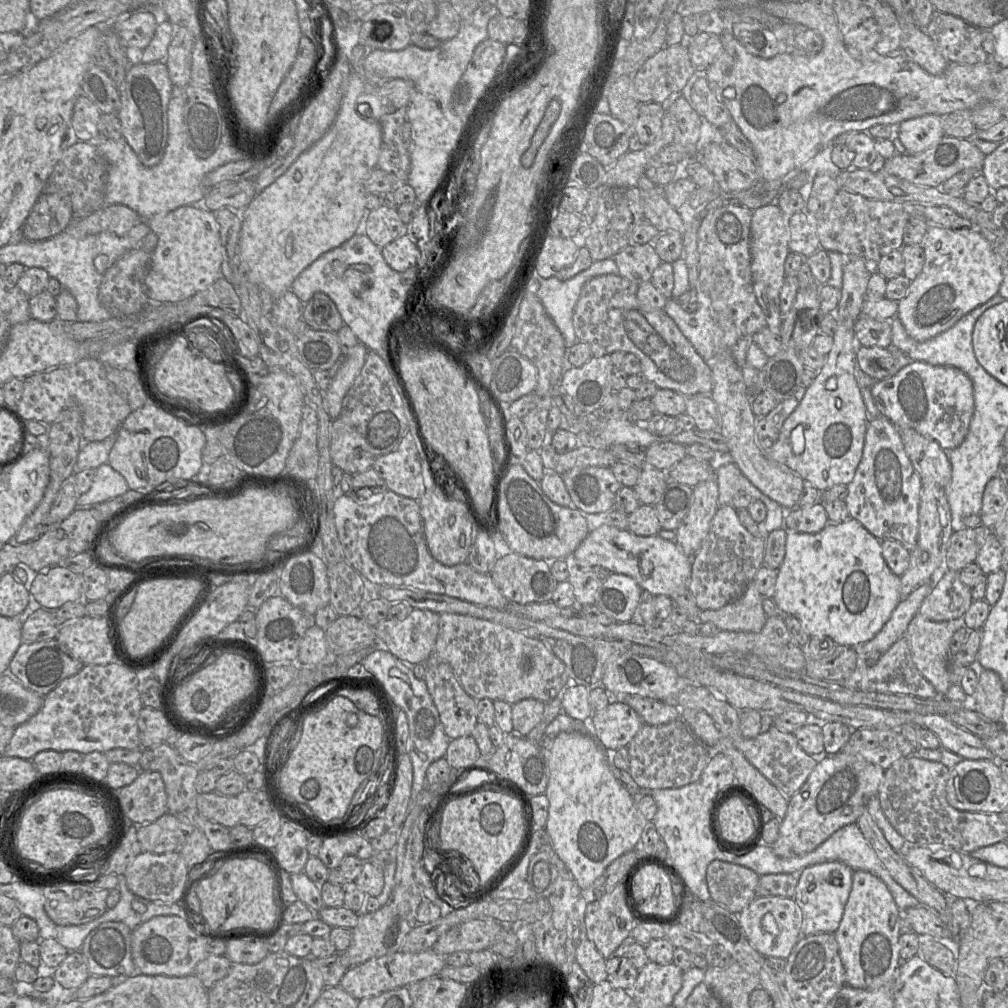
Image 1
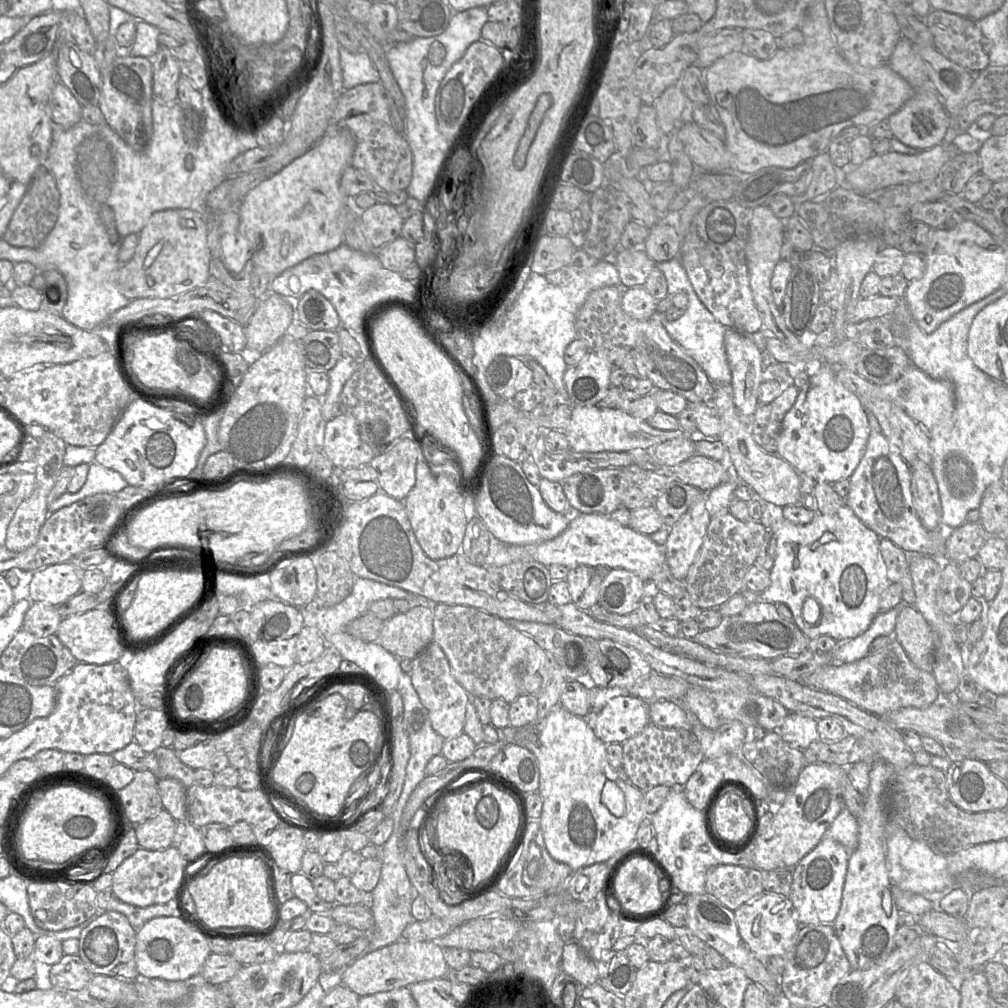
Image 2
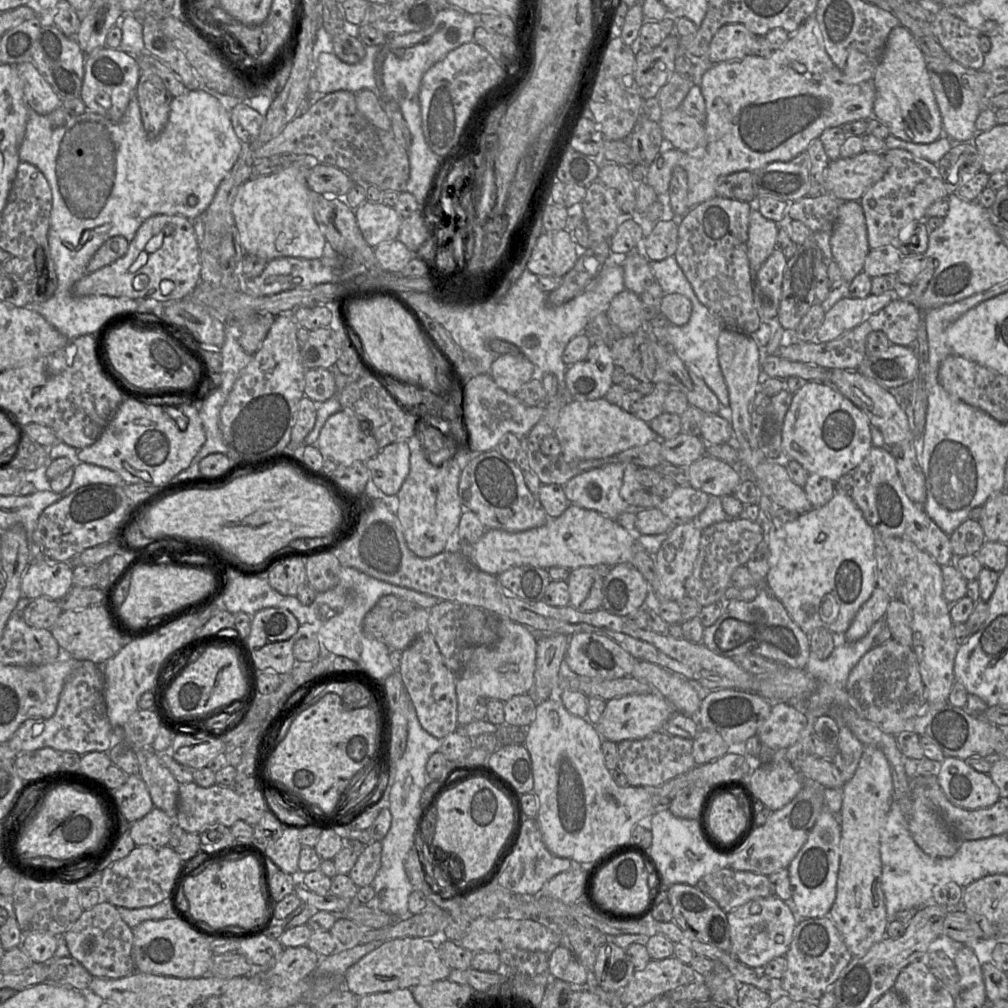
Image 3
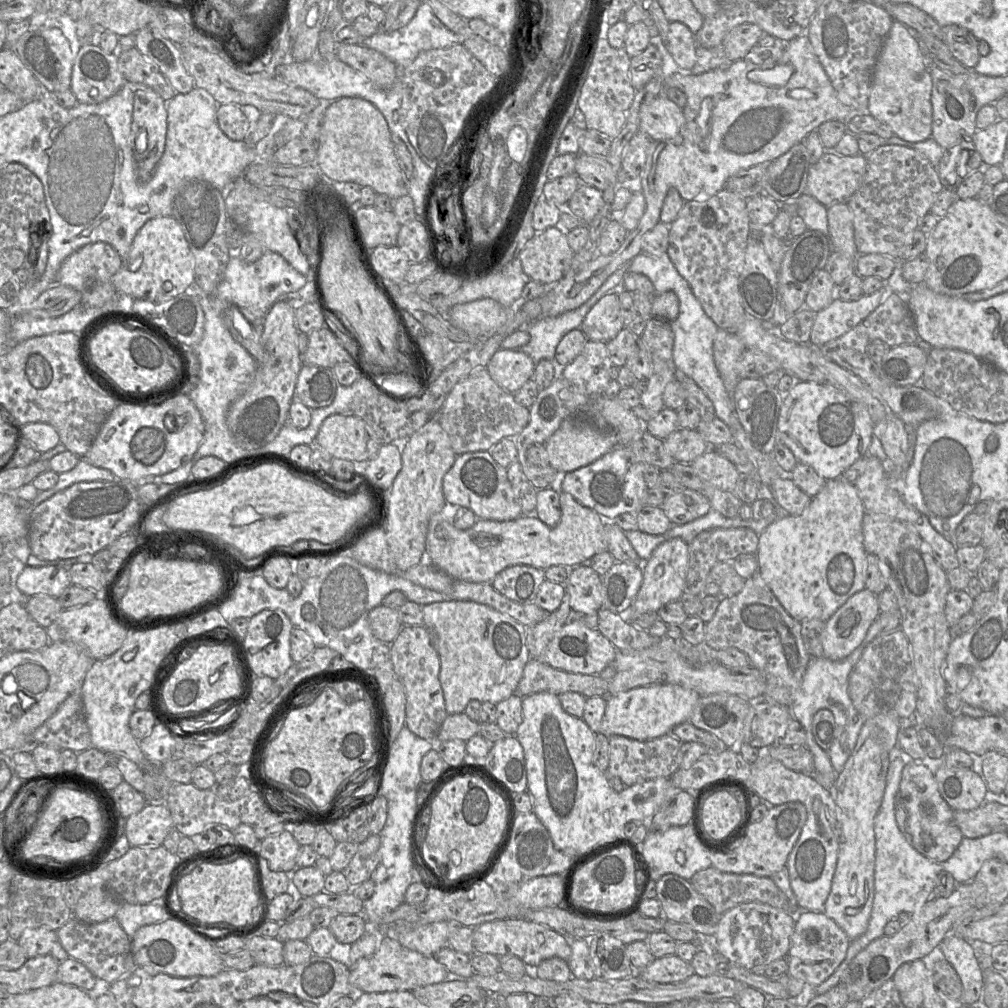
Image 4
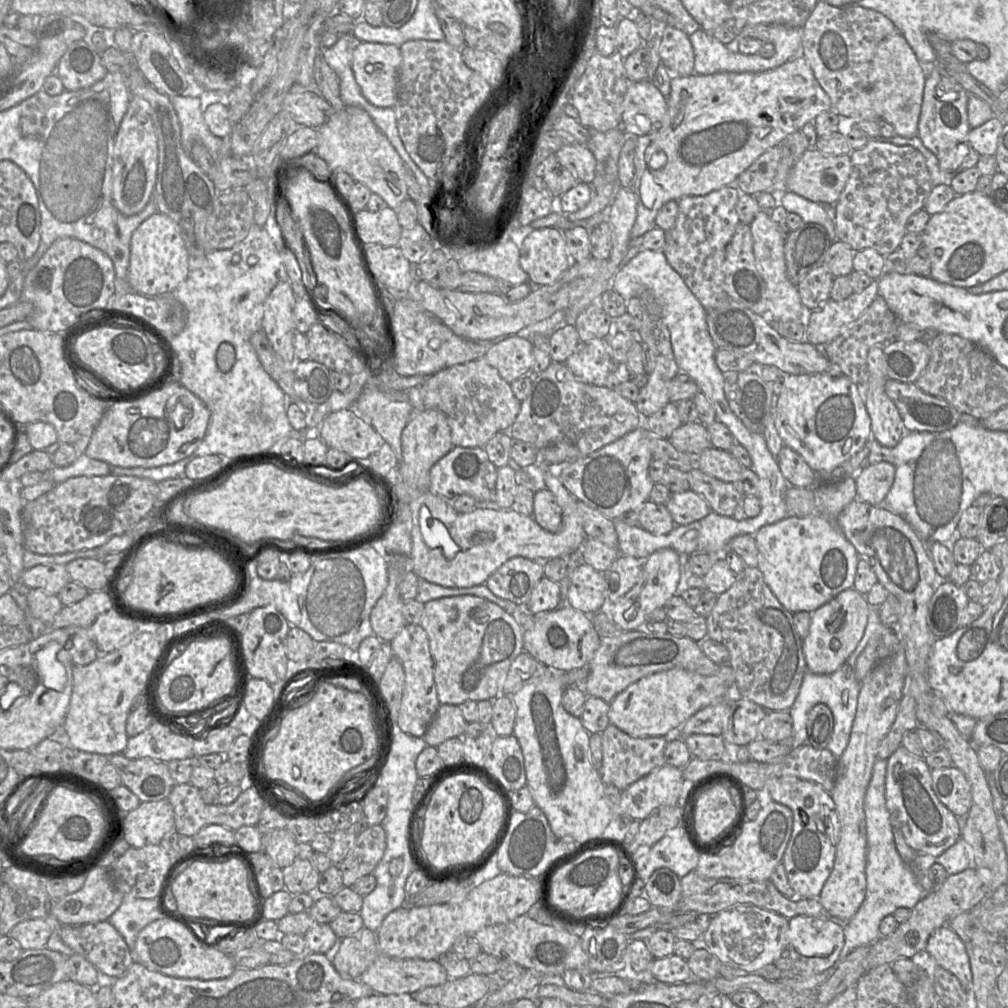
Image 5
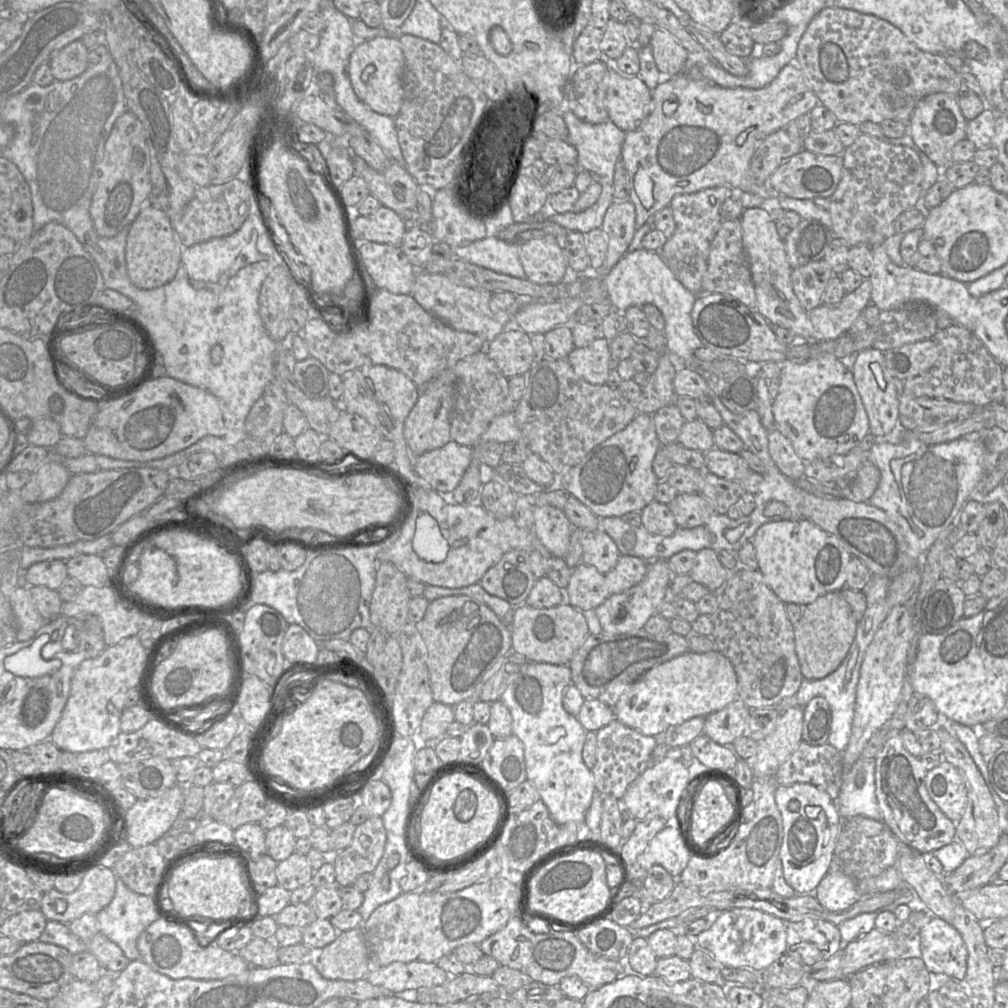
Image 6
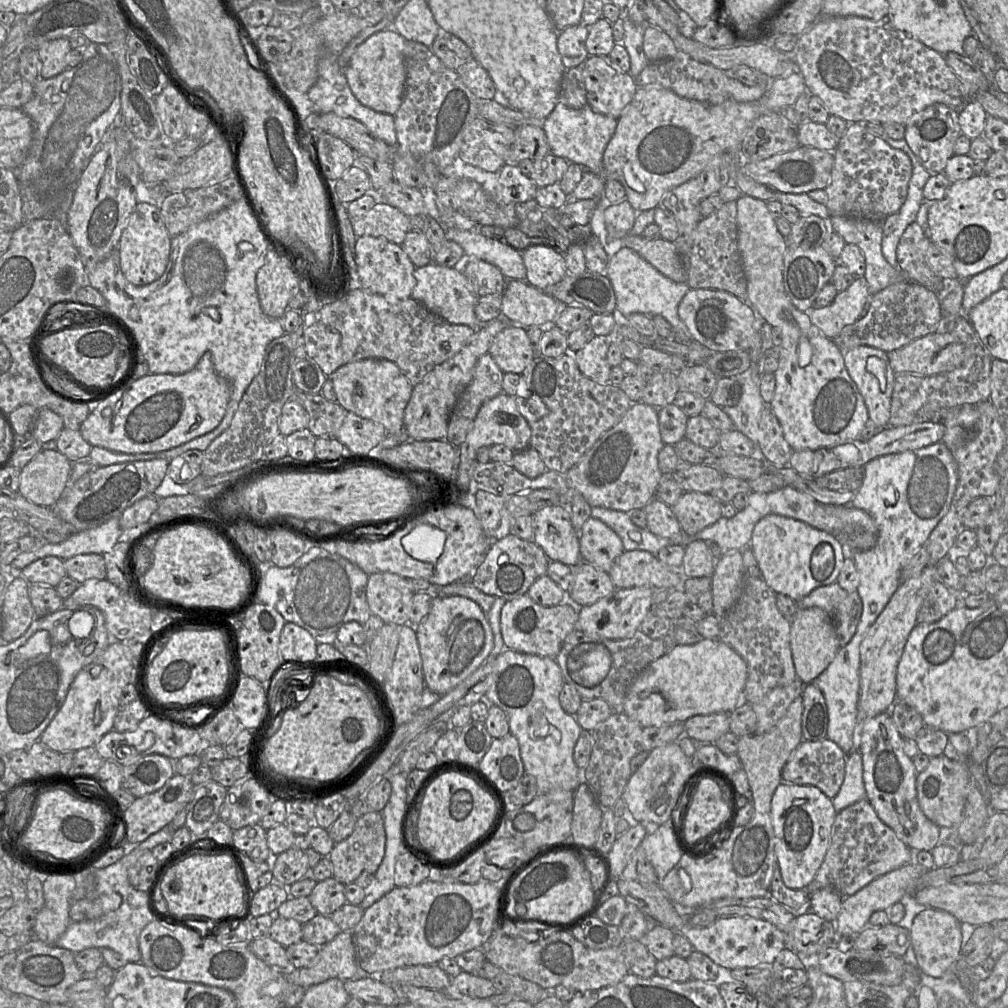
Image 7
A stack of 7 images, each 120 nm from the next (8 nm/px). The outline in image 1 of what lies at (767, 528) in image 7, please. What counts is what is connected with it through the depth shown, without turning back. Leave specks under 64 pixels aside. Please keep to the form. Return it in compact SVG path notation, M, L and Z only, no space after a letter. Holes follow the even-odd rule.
M851 517L840 523L829 522L814 534L787 530L785 557L777 572L772 599L782 614L798 619L811 637L827 636L837 645L852 647L873 639L902 601L900 577L890 570L883 558L881 541Z

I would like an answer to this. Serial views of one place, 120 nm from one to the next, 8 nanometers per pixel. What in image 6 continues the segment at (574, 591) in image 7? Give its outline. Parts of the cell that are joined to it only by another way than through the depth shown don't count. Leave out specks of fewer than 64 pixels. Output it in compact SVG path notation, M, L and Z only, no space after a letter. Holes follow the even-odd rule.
M583 562L572 570L567 591L570 604L581 611L595 610L611 595L605 575Z

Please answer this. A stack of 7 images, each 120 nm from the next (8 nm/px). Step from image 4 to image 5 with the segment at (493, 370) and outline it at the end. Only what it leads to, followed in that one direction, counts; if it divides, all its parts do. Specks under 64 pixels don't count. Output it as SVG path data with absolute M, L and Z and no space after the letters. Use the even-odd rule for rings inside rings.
M527 333L509 335L491 345L484 357L506 382L512 383L531 373L533 341Z

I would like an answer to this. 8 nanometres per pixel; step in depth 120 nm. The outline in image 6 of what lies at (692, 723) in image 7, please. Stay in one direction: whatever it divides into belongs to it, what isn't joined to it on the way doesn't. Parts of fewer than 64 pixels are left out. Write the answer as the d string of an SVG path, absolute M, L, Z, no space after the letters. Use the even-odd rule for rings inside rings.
M736 699L720 711L705 717L703 734L722 746L732 746L734 740L746 735L750 709Z

